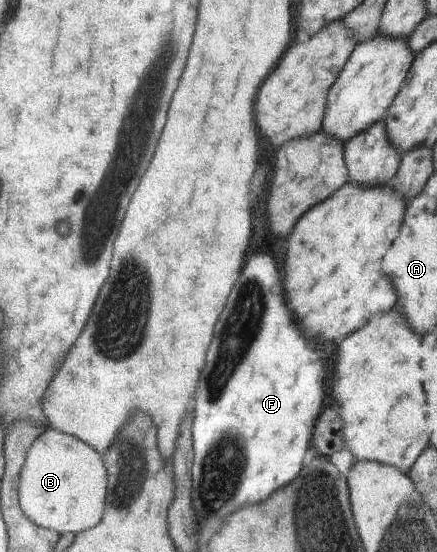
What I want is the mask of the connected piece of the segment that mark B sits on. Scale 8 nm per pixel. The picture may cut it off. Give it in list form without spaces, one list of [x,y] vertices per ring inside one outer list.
[[[53,427],[34,443],[22,473],[21,500],[35,523],[61,535],[95,529],[106,517],[109,494],[110,471],[105,456],[91,444]]]

